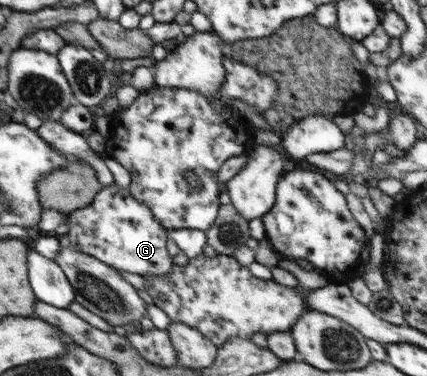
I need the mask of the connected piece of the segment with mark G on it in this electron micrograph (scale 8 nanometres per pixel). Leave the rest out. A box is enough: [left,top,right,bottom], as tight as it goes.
[59,182,175,276]

